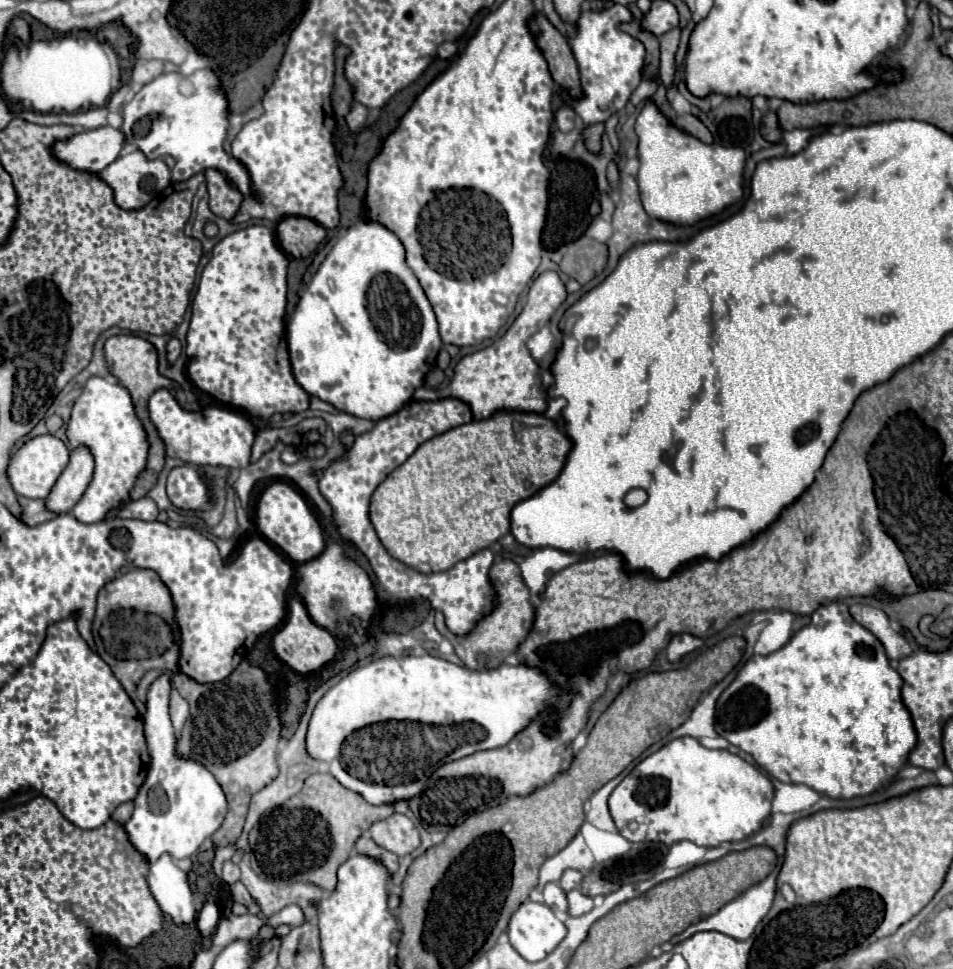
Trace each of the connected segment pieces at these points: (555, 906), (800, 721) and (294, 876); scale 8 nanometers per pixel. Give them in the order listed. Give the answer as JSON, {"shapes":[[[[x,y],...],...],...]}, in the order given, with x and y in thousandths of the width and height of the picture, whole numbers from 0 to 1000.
{"shapes":[[[[573,912],[573,916],[565,918],[565,913],[557,921],[554,929],[565,931],[565,933],[573,933],[577,935],[581,941],[594,941],[596,939],[596,931],[594,931],[594,921],[586,914],[586,912]]],[[[871,621],[871,623],[860,625],[856,632],[852,632],[852,642],[848,646],[844,646],[842,650],[837,650],[823,669],[818,669],[806,677],[789,677],[779,687],[779,691],[774,693],[770,704],[756,716],[756,722],[751,727],[751,755],[758,762],[762,762],[766,768],[772,768],[776,774],[787,778],[793,784],[793,788],[797,788],[810,803],[814,803],[818,807],[846,809],[869,824],[911,821],[942,805],[942,797],[949,791],[953,791],[953,780],[961,770],[961,753],[959,753],[955,735],[949,729],[946,718],[944,718],[946,704],[949,702],[944,700],[944,696],[932,683],[925,663],[915,652],[911,652],[907,646],[898,644],[898,640],[892,636],[888,623]]],[[[327,799],[311,821],[277,840],[262,857],[262,879],[283,908],[325,910],[348,921],[353,916],[353,896],[365,888],[371,869],[392,848],[411,840],[411,830],[390,832],[378,819],[361,813],[348,799]]]]}

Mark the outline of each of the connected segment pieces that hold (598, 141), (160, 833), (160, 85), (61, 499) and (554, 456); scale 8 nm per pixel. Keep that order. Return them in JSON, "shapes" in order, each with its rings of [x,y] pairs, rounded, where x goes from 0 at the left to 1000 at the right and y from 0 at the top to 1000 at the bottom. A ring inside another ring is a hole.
{"shapes":[[[[615,130],[615,132],[611,134],[613,151],[615,151],[621,159],[630,159],[630,155],[632,155],[632,138],[634,138],[634,130]]],[[[174,693],[155,712],[151,757],[157,776],[157,795],[141,826],[141,838],[130,850],[136,869],[157,890],[164,890],[172,879],[180,881],[185,888],[201,883],[210,871],[231,854],[237,842],[237,821],[222,797],[218,797],[210,786],[195,784],[185,778],[185,760],[176,737],[178,704],[180,696]]],[[[224,62],[220,70],[208,72],[201,78],[193,80],[193,95],[189,93],[189,85],[191,85],[191,78],[187,74],[170,76],[164,83],[155,85],[141,99],[139,105],[130,107],[128,136],[132,138],[132,147],[141,147],[157,165],[174,161],[174,159],[180,161],[185,165],[183,181],[179,181],[180,189],[197,186],[208,178],[227,173],[254,200],[264,198],[262,182],[260,182],[258,173],[250,165],[246,165],[241,159],[237,159],[233,153],[239,132],[241,132],[241,126],[239,126],[241,107],[239,107],[237,95],[233,93],[233,85],[227,76]],[[147,124],[149,124],[149,128],[159,128],[159,132],[153,140],[145,140],[141,136],[141,132],[143,132],[143,128],[147,128]]],[[[82,460],[73,464],[73,477],[65,491],[61,493],[59,502],[55,504],[48,520],[55,528],[65,530],[73,528],[84,512],[90,508],[99,489],[99,471],[92,460]]],[[[525,423],[514,431],[472,442],[445,456],[395,504],[388,520],[390,541],[397,555],[416,578],[445,592],[455,590],[453,582],[460,582],[460,590],[466,590],[533,551],[537,524],[586,493],[598,462],[598,452],[583,436],[562,425]]]]}

